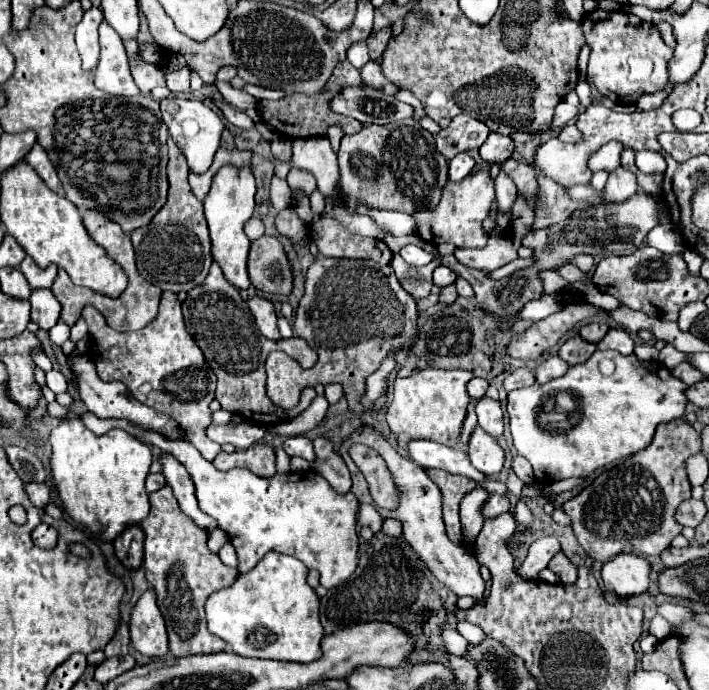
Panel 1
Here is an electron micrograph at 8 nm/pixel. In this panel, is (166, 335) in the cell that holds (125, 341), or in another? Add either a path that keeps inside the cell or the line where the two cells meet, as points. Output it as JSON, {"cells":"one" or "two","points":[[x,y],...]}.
{"cells":"one","points":[[149,358]]}

